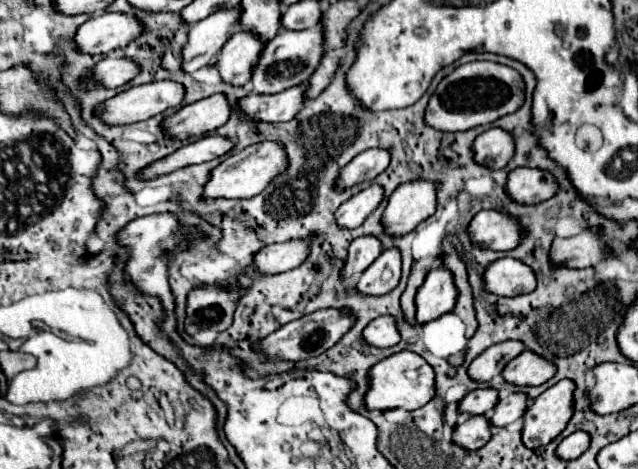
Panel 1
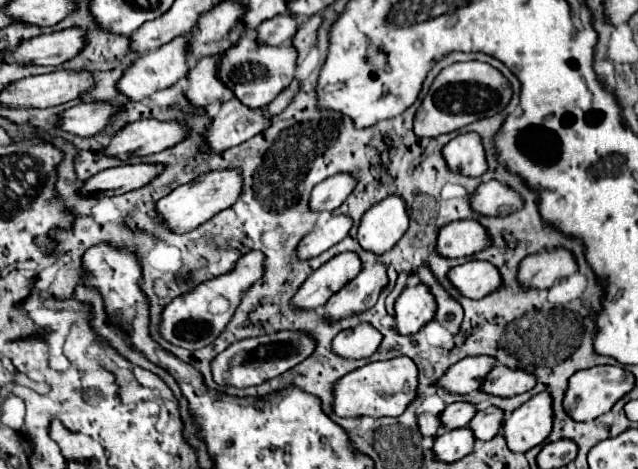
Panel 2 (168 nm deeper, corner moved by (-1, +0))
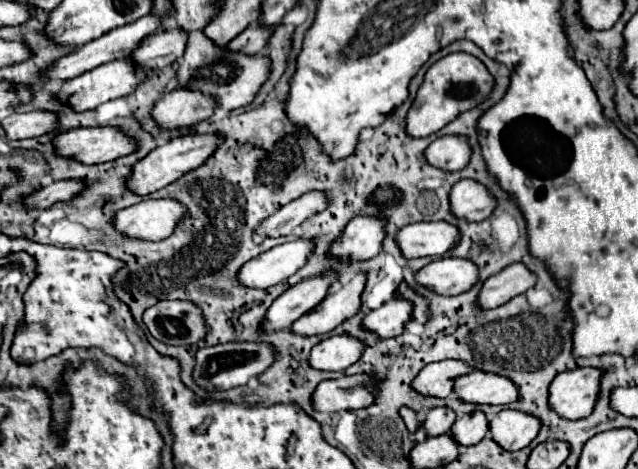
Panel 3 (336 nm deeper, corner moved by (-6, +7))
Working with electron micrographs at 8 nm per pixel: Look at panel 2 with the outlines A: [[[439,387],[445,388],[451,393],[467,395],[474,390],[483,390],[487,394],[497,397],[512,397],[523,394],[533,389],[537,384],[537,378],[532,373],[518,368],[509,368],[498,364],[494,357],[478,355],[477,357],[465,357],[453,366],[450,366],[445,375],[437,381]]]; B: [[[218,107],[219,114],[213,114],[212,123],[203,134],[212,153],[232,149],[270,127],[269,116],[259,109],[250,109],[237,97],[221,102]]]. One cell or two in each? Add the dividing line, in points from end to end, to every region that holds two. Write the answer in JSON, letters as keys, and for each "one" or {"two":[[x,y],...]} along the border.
{"A":{"two":[[498,364],[485,375],[480,385],[481,388]]},"B":"one"}

